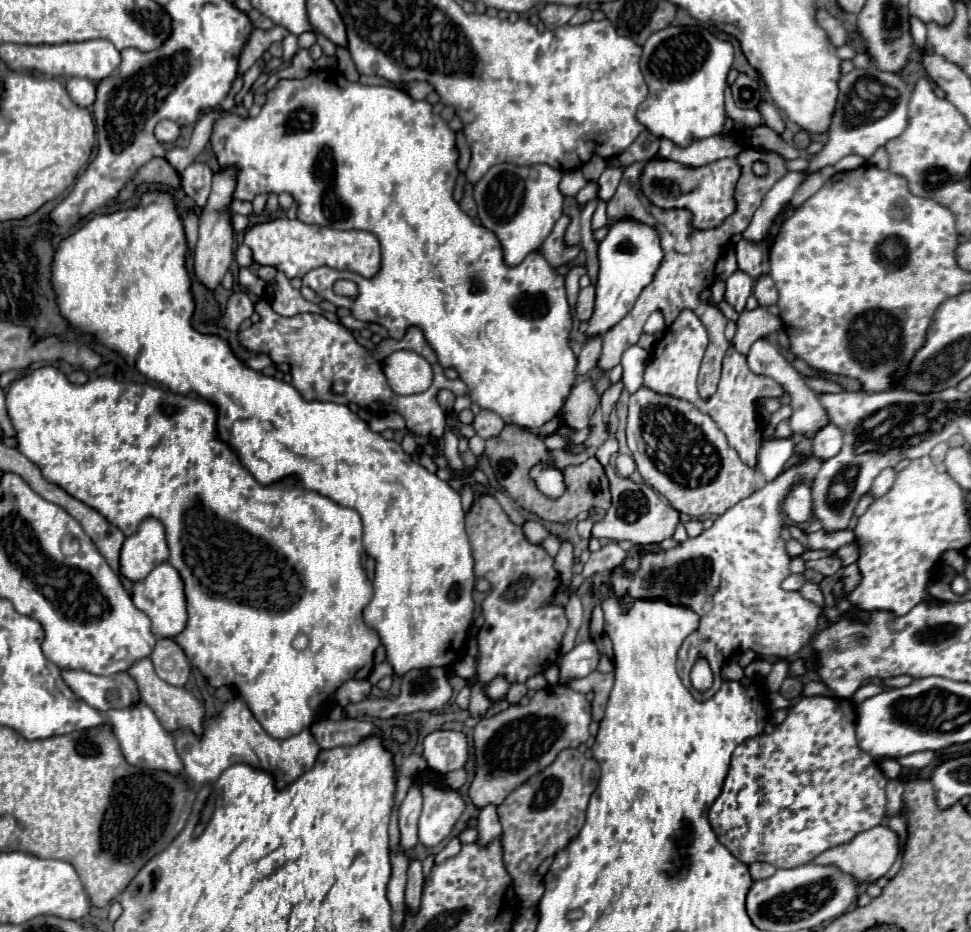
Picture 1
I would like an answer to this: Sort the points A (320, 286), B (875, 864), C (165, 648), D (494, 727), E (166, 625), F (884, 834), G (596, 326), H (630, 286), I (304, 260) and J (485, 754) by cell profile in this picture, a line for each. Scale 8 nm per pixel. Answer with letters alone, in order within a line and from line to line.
A
B F
C
D J
E
G H
I

